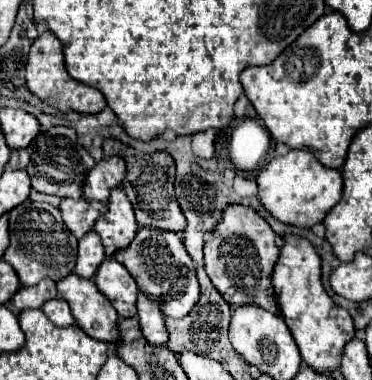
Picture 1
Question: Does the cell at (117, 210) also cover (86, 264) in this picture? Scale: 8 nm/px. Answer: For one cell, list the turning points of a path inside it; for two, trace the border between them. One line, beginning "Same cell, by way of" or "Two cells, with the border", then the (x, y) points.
Two cells, with the border (93, 231), (96, 231), (100, 235), (102, 244), (104, 245), (105, 255), (107, 256), (107, 259)

